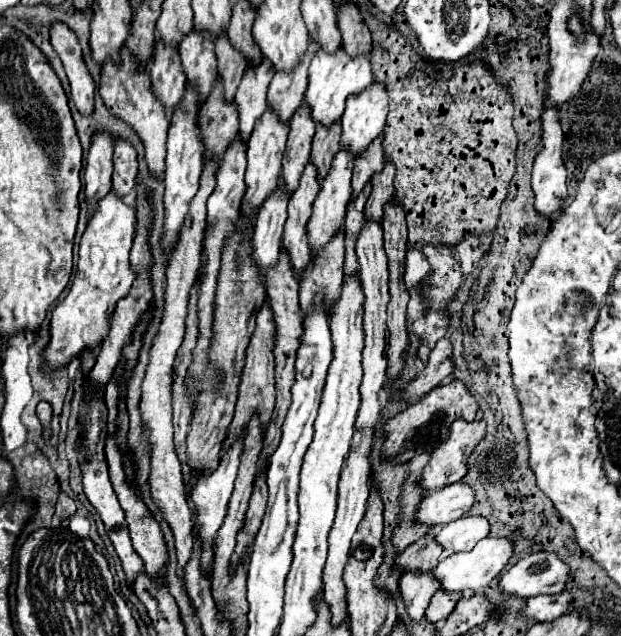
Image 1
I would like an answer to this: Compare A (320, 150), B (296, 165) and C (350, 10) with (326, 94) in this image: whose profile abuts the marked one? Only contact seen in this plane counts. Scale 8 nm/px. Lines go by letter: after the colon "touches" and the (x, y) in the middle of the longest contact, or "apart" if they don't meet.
A: touches (328, 125)
B: touches (310, 112)
C: touches (351, 55)

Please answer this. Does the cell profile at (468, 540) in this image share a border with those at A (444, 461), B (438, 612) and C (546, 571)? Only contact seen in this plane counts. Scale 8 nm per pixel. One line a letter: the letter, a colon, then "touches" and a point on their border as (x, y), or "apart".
A: apart
B: apart
C: apart

